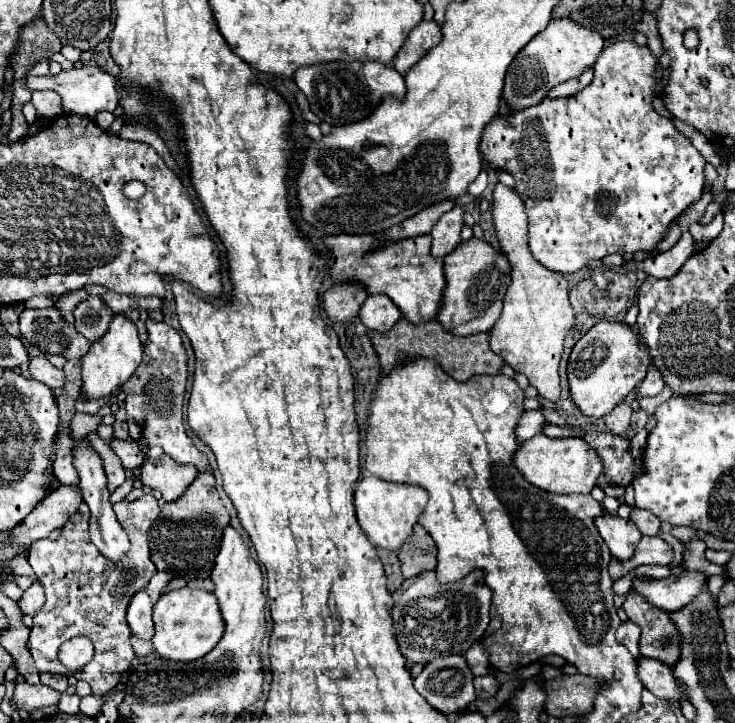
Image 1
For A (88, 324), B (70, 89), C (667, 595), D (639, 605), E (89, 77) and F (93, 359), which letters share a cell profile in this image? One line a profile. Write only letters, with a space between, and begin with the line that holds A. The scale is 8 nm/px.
A
B E
C
D
F

